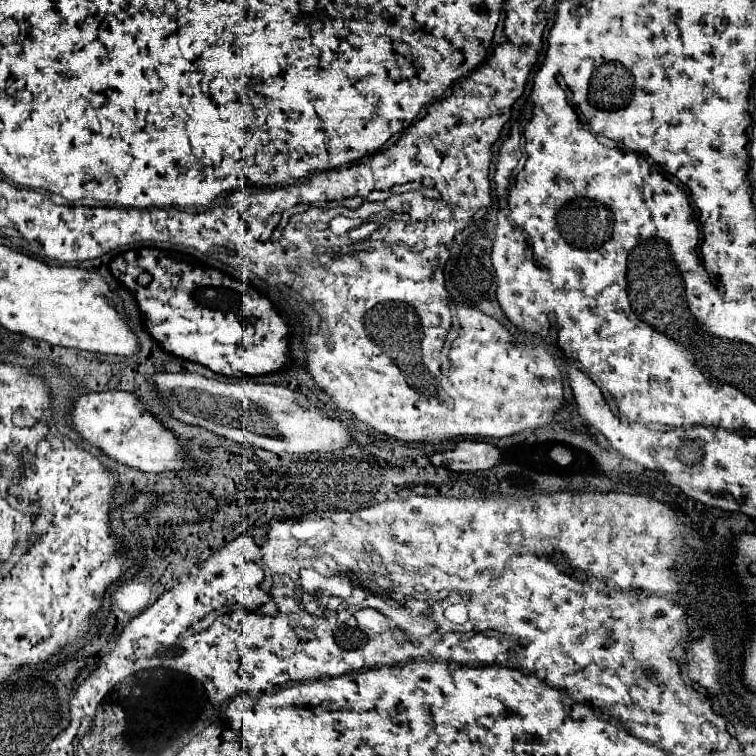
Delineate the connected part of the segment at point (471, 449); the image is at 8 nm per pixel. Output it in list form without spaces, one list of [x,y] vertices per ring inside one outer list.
[[[460,441],[450,451],[434,451],[428,455],[432,465],[446,467],[452,471],[480,471],[480,469],[492,469],[500,463],[502,453],[490,443],[482,441]]]

